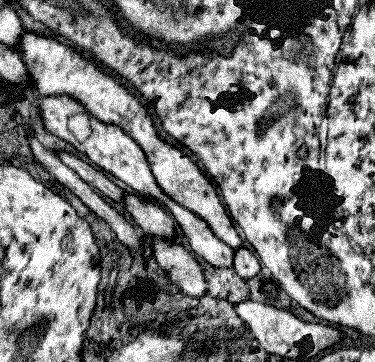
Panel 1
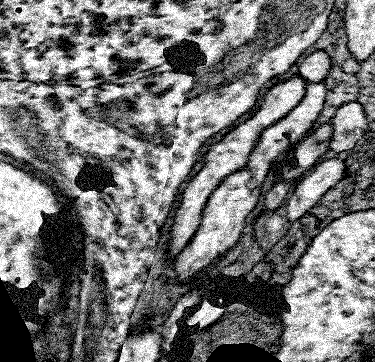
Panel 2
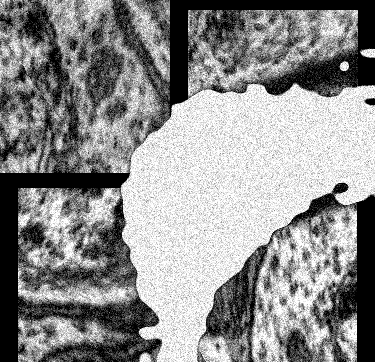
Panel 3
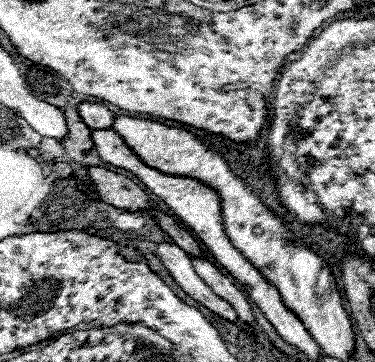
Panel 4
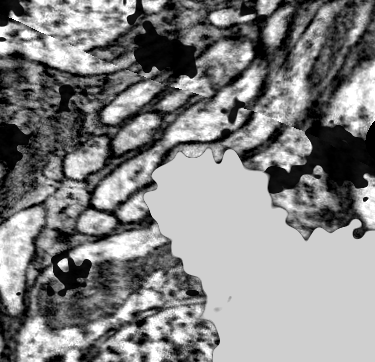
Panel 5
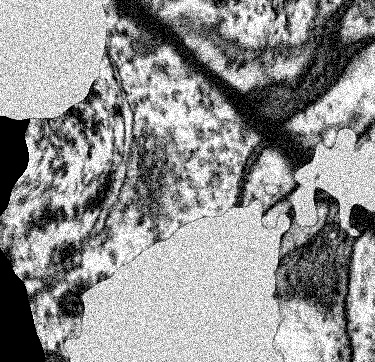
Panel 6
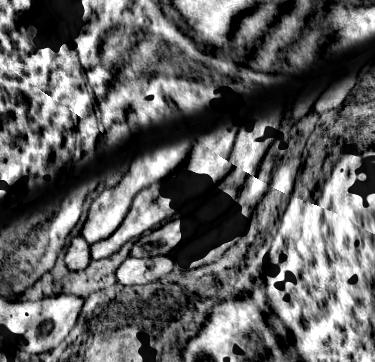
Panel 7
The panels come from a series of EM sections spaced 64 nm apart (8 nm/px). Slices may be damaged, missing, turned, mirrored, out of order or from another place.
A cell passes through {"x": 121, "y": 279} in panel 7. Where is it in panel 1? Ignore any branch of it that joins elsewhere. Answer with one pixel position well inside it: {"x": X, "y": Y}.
{"x": 183, "y": 270}

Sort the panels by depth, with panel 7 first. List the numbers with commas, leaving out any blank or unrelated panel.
7, 2, 5, 1, 3, 6, 4

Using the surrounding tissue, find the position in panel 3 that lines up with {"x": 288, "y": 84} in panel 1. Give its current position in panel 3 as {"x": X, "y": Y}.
{"x": 113, "y": 123}

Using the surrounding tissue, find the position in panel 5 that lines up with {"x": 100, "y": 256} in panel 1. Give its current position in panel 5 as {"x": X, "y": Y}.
{"x": 112, "y": 77}

